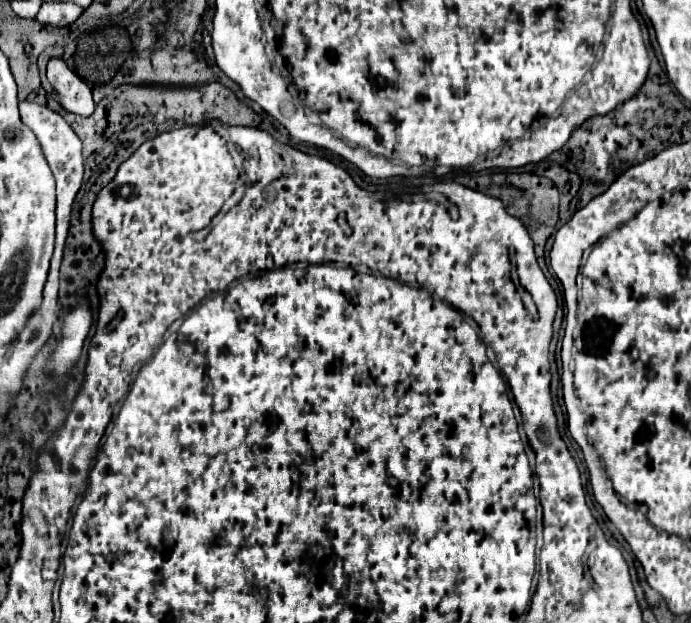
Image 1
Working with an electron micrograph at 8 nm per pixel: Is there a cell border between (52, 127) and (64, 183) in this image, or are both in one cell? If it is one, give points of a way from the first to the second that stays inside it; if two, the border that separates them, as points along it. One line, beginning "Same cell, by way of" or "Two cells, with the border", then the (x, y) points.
Same cell, by way of (46, 141)

